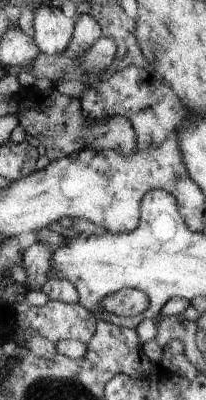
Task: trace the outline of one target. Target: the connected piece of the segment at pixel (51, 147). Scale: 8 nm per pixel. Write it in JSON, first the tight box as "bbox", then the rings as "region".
{"bbox":[18,86,137,161],"region":[[[54,86],[52,90],[39,91],[34,89],[24,91],[23,100],[20,100],[18,116],[19,125],[27,133],[28,138],[37,144],[42,153],[51,161],[78,153],[82,150],[114,150],[119,155],[129,156],[134,153],[137,146],[137,135],[132,124],[124,116],[108,116],[89,122],[81,111],[81,99],[62,94]]]}

